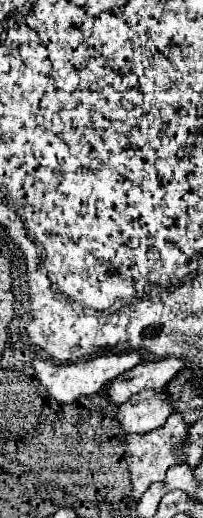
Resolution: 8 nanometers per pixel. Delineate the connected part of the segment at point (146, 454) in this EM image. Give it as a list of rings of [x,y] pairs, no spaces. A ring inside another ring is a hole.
[[[172,413],[166,423],[146,435],[126,435],[124,445],[126,445],[126,461],[128,461],[128,469],[130,469],[130,481],[132,481],[132,499],[138,501],[142,497],[142,493],[150,487],[150,483],[154,481],[164,481],[164,475],[168,471],[168,467],[178,465],[180,459],[174,455],[174,449],[186,439],[186,423],[182,421],[182,417],[178,413]]]

